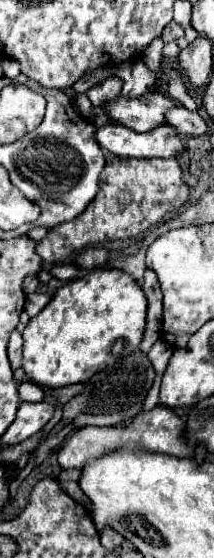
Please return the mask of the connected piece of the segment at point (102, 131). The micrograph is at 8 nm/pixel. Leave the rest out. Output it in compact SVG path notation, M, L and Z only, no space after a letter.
M107 123L103 127L95 127L95 141L117 157L175 157L183 151L171 125L159 125L147 133L135 133L123 125Z

